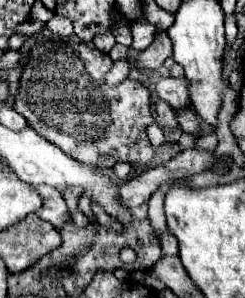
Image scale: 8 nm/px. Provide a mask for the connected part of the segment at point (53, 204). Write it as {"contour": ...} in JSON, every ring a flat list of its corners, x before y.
{"contour":[[38,186,38,188,34,188,36,192,38,192,38,196,42,198,42,206,36,210,36,214,42,218,42,220,46,220,46,222,50,222,50,224,54,224,56,228,58,226,64,226,64,222,66,222,66,202,64,202,64,198,62,198,62,194,58,192,58,190,54,190,54,188,50,188,50,186]]}

